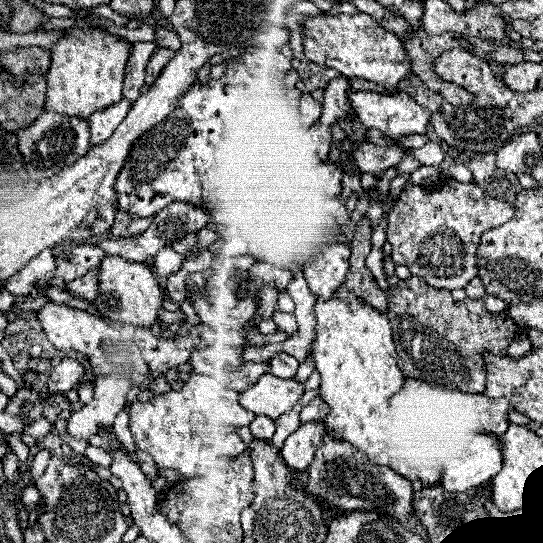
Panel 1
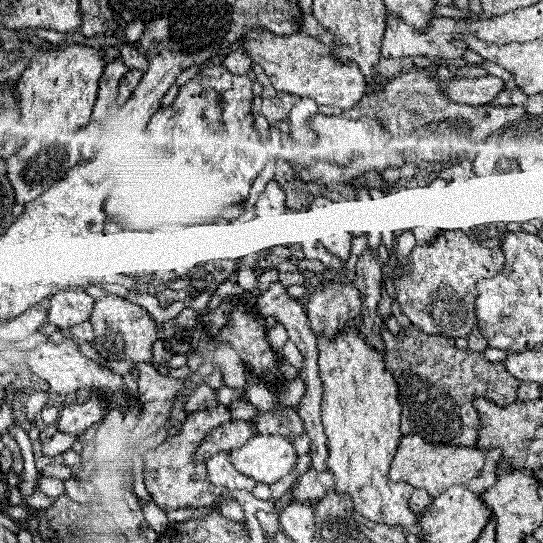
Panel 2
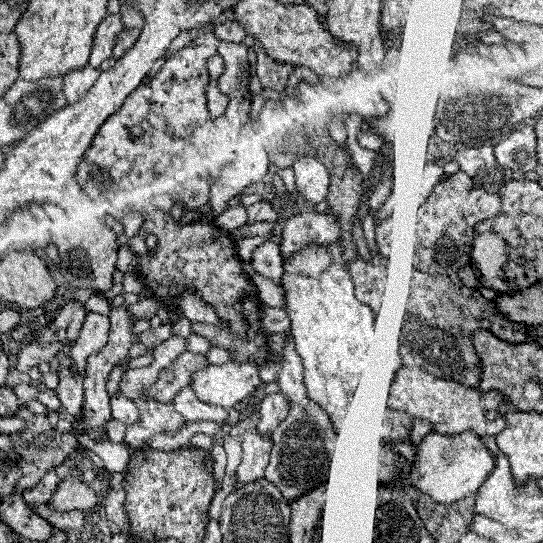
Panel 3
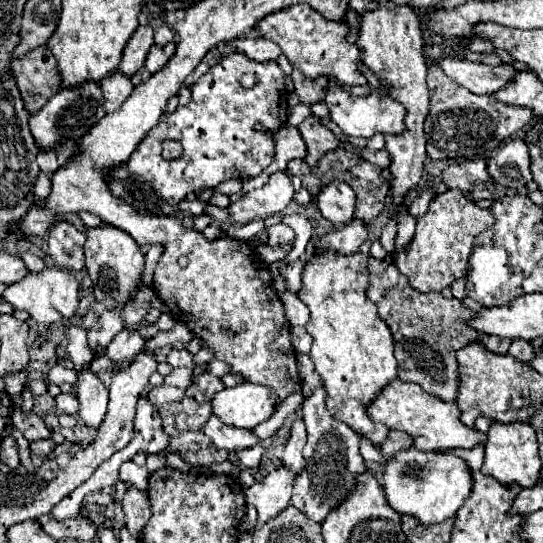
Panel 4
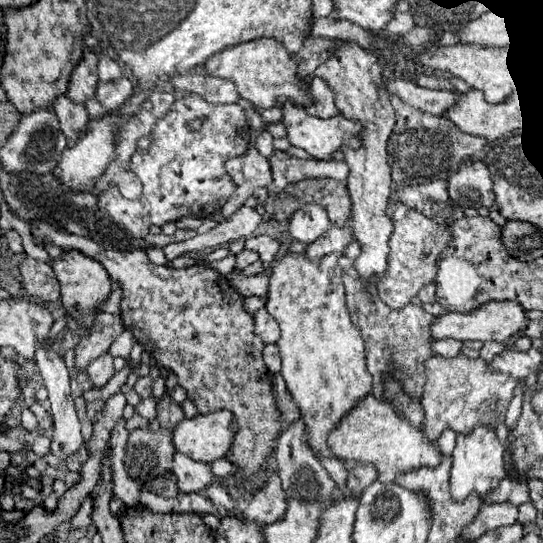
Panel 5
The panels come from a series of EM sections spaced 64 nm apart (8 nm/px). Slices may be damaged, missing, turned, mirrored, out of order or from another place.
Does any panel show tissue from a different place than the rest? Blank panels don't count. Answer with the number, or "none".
none

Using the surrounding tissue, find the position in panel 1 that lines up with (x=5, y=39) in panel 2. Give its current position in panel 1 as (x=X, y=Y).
(x=33, y=6)

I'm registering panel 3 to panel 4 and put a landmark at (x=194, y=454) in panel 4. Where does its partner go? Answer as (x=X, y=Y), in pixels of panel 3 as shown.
(x=166, y=433)

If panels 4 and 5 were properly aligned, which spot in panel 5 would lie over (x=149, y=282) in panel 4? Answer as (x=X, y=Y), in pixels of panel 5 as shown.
(x=120, y=312)

